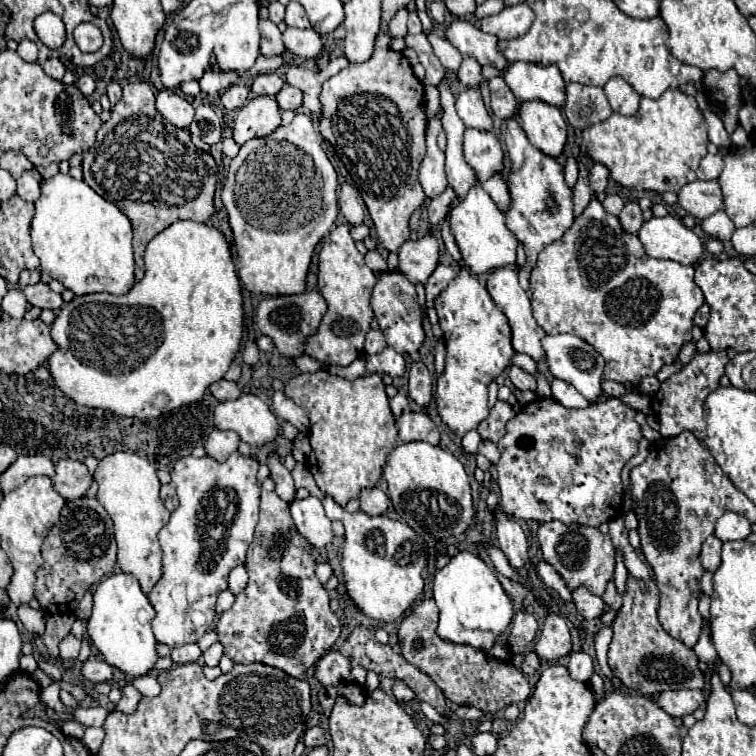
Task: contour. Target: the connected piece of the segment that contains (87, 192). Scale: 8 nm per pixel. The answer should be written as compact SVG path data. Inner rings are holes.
M55 174L41 184L41 198L35 202L35 216L31 220L33 250L41 260L41 270L59 280L65 288L77 296L91 292L127 294L133 286L133 250L131 250L131 222L111 202L103 200L83 180L75 180L71 174Z

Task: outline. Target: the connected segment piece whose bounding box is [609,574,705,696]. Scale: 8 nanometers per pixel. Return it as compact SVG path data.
M629 574L627 590L623 594L623 606L611 624L613 642L609 646L609 668L617 678L621 678L627 688L643 696L679 688L703 688L705 678L699 670L697 654L663 630L657 620L657 608L659 590L655 580L639 580L631 578Z

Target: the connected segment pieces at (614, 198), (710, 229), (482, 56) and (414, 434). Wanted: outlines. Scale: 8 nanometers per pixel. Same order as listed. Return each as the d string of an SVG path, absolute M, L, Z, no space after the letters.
M607 194L607 196L603 198L603 208L605 208L609 214L615 214L615 216L619 216L623 204L625 204L625 202L623 202L617 194Z
M717 210L717 212L711 214L709 218L705 218L705 220L701 222L701 228L703 228L709 236L713 236L713 238L717 238L717 240L721 240L721 242L729 240L731 234L733 234L733 230L735 230L735 226L733 226L733 222L729 220L729 216L725 214L725 210Z
M453 18L453 22L447 26L445 38L463 54L473 56L481 66L493 64L499 70L507 68L507 60L497 50L497 38L477 28L473 22L465 18Z
M403 412L397 420L395 426L399 430L399 438L403 442L413 442L413 440L423 440L429 444L439 444L439 432L433 420L425 412Z

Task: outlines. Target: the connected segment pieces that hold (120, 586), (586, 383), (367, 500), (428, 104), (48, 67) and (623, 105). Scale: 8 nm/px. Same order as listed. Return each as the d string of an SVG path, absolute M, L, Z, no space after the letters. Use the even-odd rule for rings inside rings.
M119 572L101 580L93 590L93 614L87 622L87 632L107 664L123 670L129 676L143 676L153 670L157 660L157 642L151 632L153 616L155 610L141 592L137 578L133 574Z
M547 334L541 340L541 344L545 350L547 368L549 368L553 378L559 378L559 380L573 384L591 402L601 394L601 374L603 374L605 362L603 362L601 354L591 344L587 344L585 340L581 340L575 334L557 334L557 336Z
M377 486L371 490L363 490L359 496L359 502L361 502L361 510L365 514L371 514L371 516L381 516L389 510L387 494Z
M425 86L425 110L427 110L427 118L433 118L439 108L441 108L441 104L439 104L439 90L435 86Z
M49 58L49 60L43 62L41 66L43 66L43 72L45 72L47 76L55 78L55 80L61 80L63 74L65 74L65 70L67 70L65 64L63 64L59 58Z
M613 76L603 86L603 90L607 94L607 100L609 100L613 112L619 112L619 114L625 114L625 116L631 116L631 114L637 112L641 96L621 76Z

